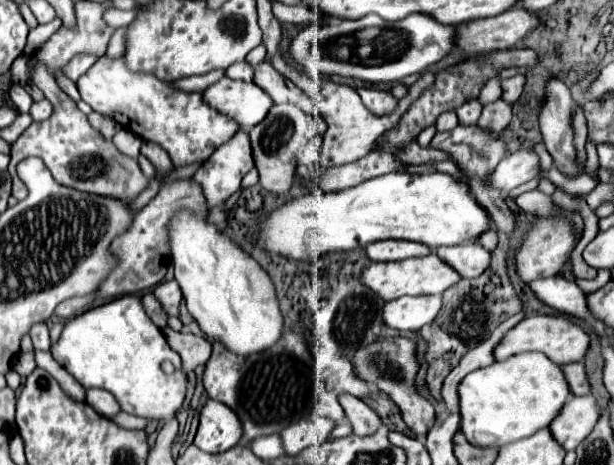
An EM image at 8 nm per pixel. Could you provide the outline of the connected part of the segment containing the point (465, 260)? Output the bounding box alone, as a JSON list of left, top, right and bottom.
[435,243,491,279]

